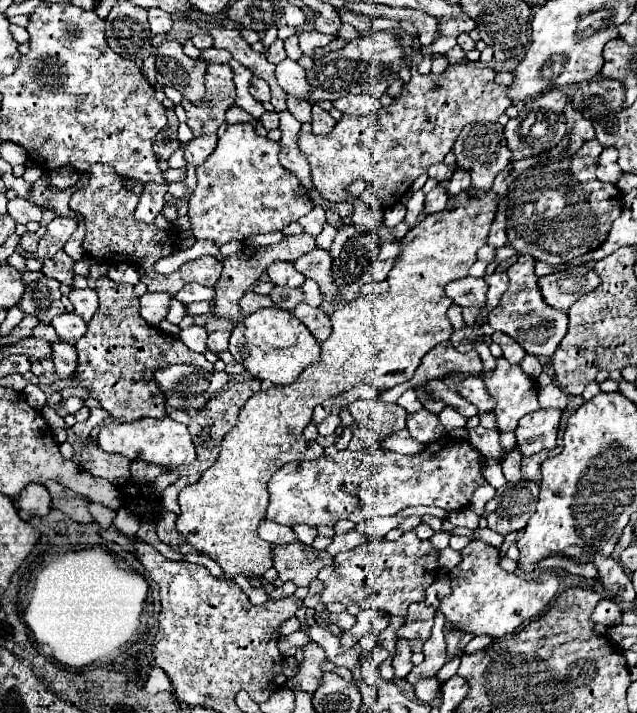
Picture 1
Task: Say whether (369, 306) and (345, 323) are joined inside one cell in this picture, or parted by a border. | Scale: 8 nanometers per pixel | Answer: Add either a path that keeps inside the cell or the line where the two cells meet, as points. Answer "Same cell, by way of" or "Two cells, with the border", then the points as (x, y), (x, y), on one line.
Same cell, by way of (348, 326)

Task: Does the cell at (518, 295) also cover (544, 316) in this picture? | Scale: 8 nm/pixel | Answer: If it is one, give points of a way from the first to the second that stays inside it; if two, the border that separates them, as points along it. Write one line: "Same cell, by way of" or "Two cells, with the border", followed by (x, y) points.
Same cell, by way of (525, 309), (538, 306)

